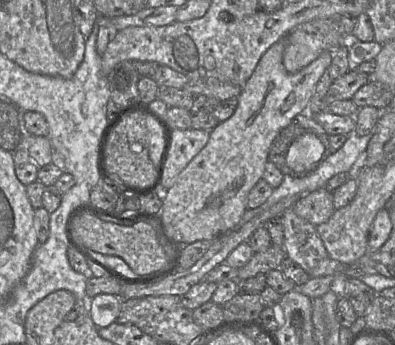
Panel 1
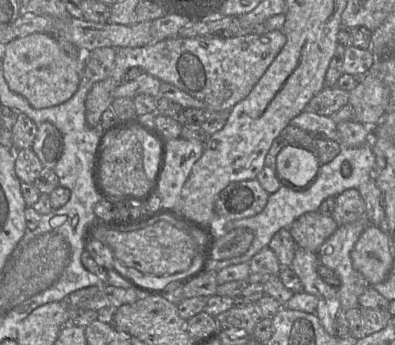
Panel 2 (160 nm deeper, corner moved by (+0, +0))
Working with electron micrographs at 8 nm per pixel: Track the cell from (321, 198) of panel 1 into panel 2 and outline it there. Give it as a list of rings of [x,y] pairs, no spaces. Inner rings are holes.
[[[319,211],[308,212],[297,218],[289,231],[297,247],[318,253],[321,245],[338,228],[331,216]]]

